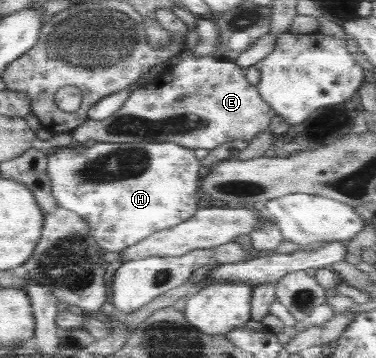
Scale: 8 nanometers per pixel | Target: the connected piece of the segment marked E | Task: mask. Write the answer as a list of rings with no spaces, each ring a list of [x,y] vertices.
[[[183,51],[180,54],[180,60],[169,70],[161,74],[155,82],[149,83],[148,85],[143,85],[141,88],[136,89],[130,93],[130,96],[125,100],[120,110],[117,110],[112,116],[105,118],[104,120],[90,120],[88,118],[72,132],[73,140],[78,142],[86,142],[86,140],[95,140],[97,142],[110,142],[110,143],[125,143],[125,142],[173,142],[180,146],[188,147],[189,149],[206,148],[212,150],[225,142],[230,140],[242,140],[251,141],[257,134],[262,133],[267,130],[268,125],[272,122],[275,117],[275,111],[257,92],[256,85],[251,85],[248,83],[245,77],[245,68],[236,65],[235,61],[224,60],[222,58],[218,59],[213,55],[208,56],[196,56],[191,52]]]

